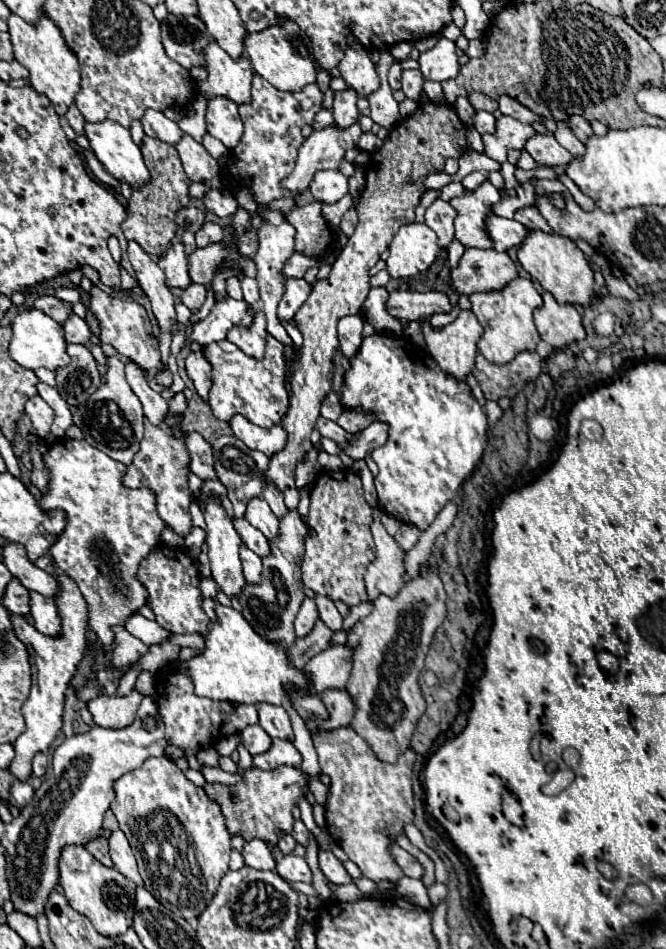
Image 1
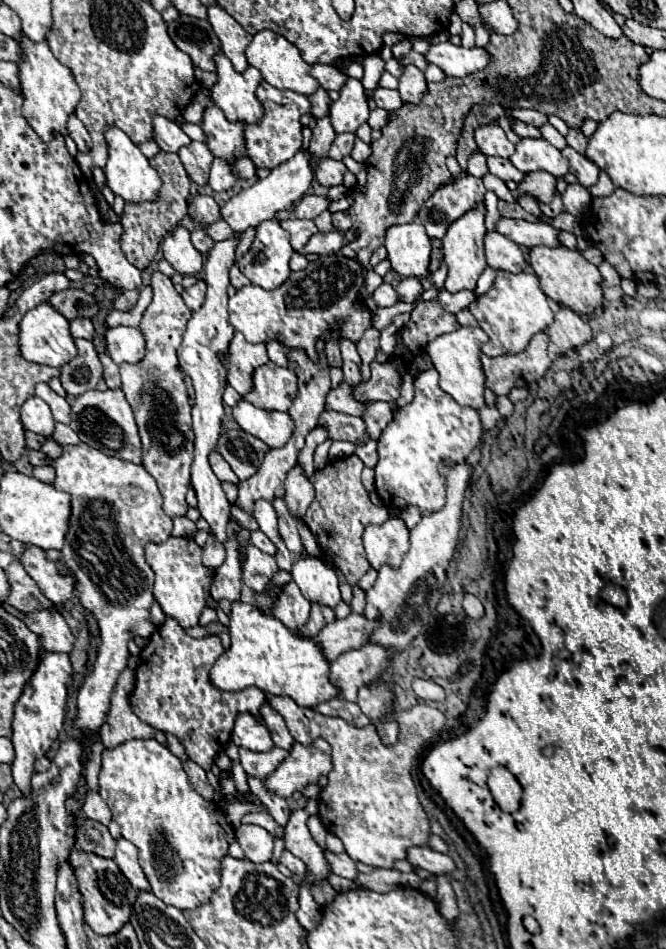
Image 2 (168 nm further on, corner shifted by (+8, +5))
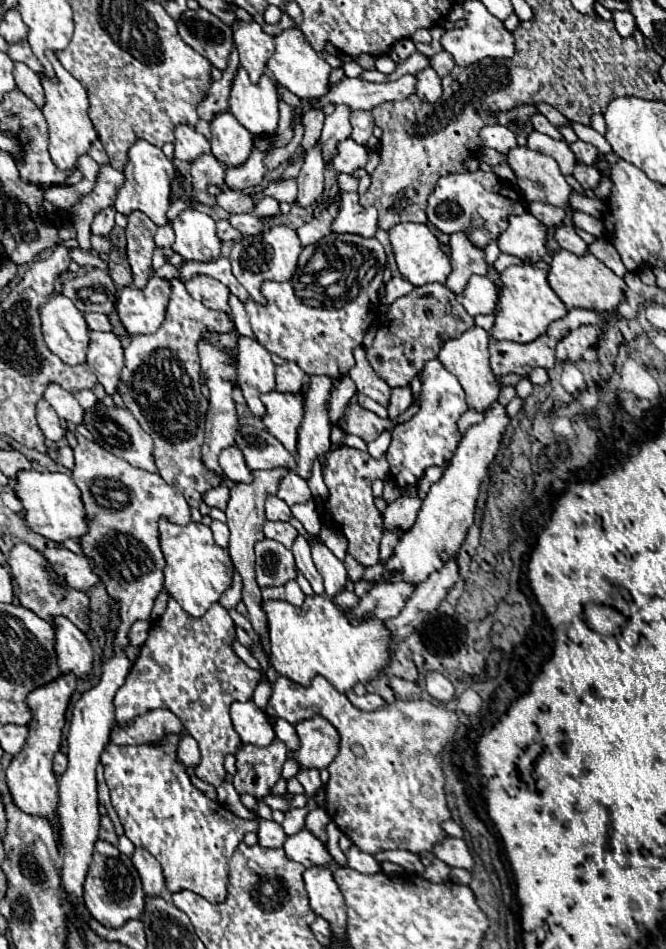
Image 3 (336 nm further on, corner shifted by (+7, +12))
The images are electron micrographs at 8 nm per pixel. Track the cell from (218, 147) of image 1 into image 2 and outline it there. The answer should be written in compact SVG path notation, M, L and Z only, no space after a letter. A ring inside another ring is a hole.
M215 158L211 174L209 174L209 186L215 192L223 192L223 190L231 190L237 182L239 182L239 176L231 170L231 166L227 162L221 162L219 158Z

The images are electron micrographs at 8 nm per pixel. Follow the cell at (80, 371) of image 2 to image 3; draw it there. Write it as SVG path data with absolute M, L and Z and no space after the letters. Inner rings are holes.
M90 333L90 351L86 357L86 365L94 369L96 379L104 385L106 393L112 395L120 369L124 367L124 355L122 355L122 345L120 339L114 333Z

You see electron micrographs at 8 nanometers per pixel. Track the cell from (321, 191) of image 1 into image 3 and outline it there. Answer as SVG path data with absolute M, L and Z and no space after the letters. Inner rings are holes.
M346 139L338 143L338 151L328 167L334 169L336 173L352 173L356 169L362 169L366 161L368 161L366 145L358 145L352 139Z

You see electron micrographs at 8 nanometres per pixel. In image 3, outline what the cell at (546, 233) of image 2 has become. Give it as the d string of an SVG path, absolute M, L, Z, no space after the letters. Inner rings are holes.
M570 225L554 227L554 239L562 249L566 249L570 253L576 253L576 255L584 255L586 253L586 243L576 235L574 227L570 227Z

